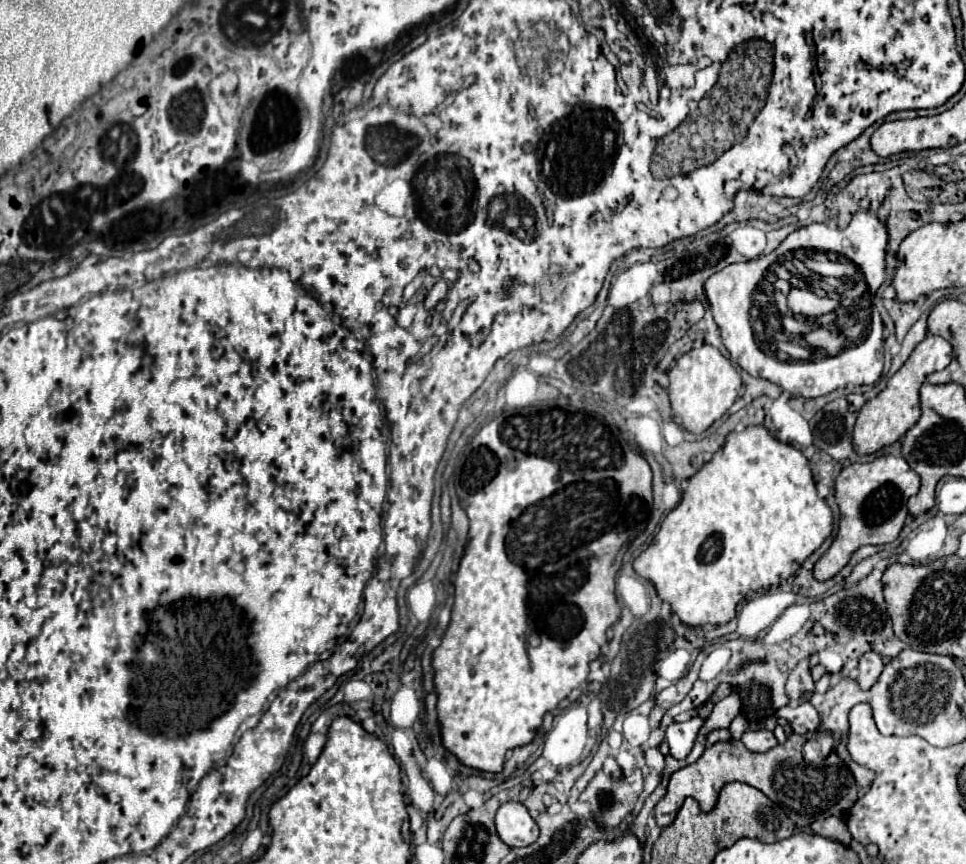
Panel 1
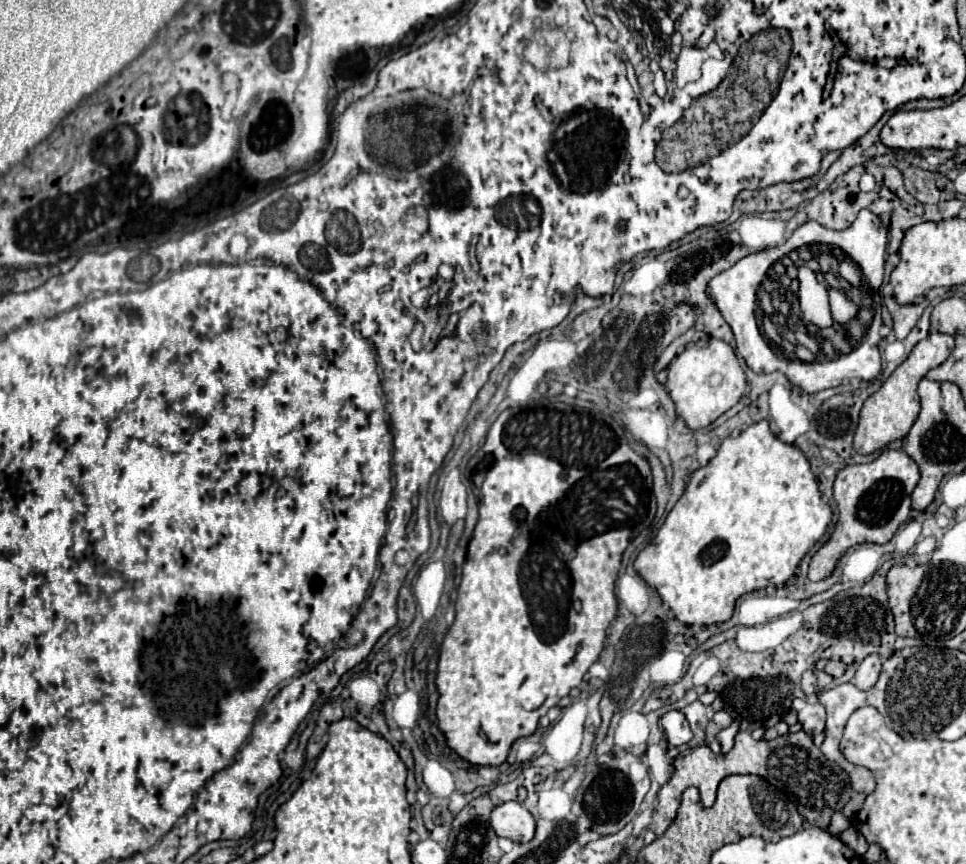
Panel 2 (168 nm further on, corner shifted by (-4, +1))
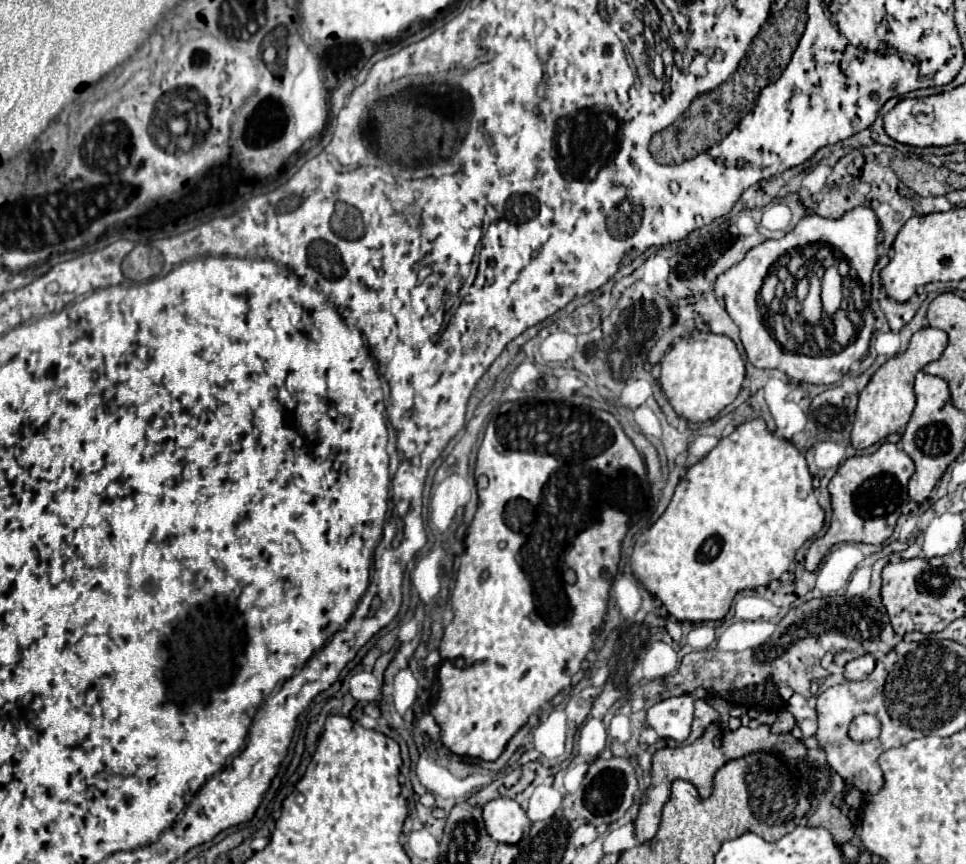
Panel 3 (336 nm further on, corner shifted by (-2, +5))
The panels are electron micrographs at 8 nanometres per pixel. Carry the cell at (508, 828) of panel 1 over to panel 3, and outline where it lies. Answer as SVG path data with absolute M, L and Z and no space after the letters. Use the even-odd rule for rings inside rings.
M495 798L483 806L483 820L495 842L517 844L531 826L523 808L511 798Z

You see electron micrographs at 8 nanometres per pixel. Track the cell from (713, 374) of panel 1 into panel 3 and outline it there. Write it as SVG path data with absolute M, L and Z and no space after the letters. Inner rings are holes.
M705 334L703 338L679 340L661 360L661 390L673 410L689 422L713 420L725 406L729 406L746 379L746 367L735 342L727 336Z

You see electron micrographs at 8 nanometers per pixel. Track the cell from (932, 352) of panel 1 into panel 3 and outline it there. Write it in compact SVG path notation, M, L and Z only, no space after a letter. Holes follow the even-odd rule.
M921 328L913 334L909 346L905 352L889 358L869 380L869 384L859 392L859 406L853 422L851 432L851 444L855 450L863 450L873 446L875 442L887 438L893 432L899 432L905 428L907 420L911 418L911 412L915 408L915 392L913 392L913 380L915 374L929 362L937 360L943 350L947 348L947 334L937 328Z

